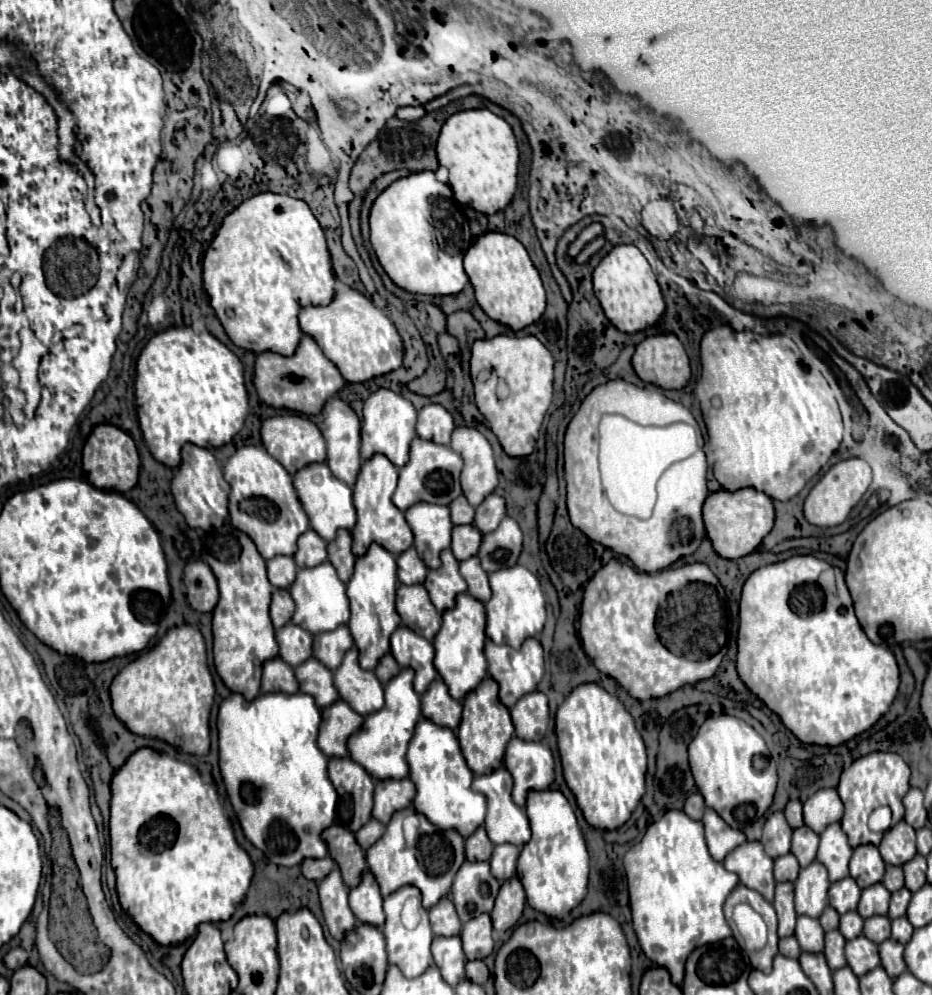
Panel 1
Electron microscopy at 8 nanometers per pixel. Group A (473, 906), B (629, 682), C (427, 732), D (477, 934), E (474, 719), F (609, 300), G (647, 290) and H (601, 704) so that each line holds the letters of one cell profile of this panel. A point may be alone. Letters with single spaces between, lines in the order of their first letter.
A
B
C
D
E
F G
H

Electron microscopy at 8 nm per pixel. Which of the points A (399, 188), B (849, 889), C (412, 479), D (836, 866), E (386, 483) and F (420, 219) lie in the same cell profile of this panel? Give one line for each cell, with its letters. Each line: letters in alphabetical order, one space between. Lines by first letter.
A F
B
C
D
E

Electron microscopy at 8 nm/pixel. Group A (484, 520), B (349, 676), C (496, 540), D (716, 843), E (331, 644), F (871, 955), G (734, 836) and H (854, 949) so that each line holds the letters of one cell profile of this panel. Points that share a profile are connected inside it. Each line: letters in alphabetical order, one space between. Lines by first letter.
A
B
C
D G
E
F H

